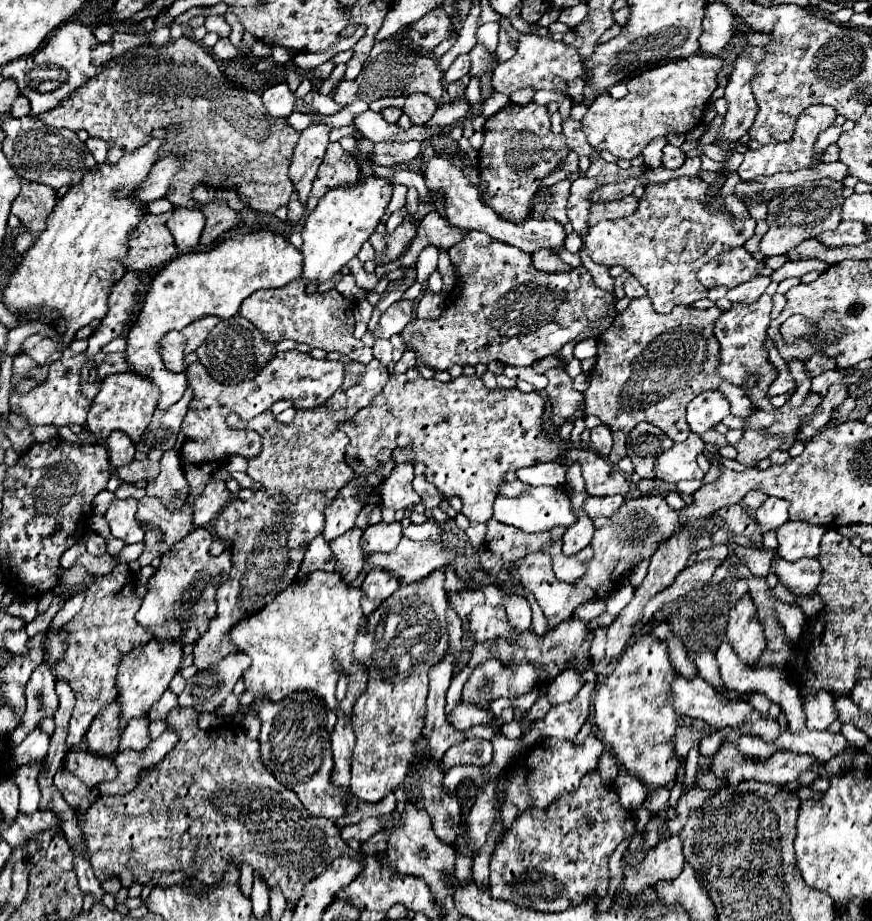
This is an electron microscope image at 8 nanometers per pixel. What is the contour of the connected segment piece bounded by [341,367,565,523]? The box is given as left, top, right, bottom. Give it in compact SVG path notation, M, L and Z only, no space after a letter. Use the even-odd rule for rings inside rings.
M415 367L403 375L391 373L383 393L377 395L371 405L359 409L359 413L351 421L345 421L341 425L341 431L351 439L345 451L345 461L355 471L357 481L361 481L361 477L367 477L369 473L379 473L383 483L395 469L393 451L397 447L411 449L415 453L415 461L427 467L427 481L437 485L437 489L445 497L461 497L463 515L471 523L485 523L493 517L491 505L497 497L497 487L503 483L503 473L553 461L565 451L565 445L553 435L545 433L541 427L543 403L545 401L539 393L521 393L519 389L499 387L489 391L477 375L461 375L449 383L441 383L437 379L423 379Z

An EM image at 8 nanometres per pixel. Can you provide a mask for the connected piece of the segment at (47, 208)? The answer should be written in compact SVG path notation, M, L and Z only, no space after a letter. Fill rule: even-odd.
M21 181L21 193L13 201L11 213L21 221L21 225L31 233L41 233L45 229L45 219L57 205L57 191L47 185Z

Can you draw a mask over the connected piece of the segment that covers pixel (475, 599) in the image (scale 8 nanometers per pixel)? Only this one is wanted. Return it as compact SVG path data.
M463 591L463 593L449 593L449 603L455 607L457 615L463 619L471 613L475 605L481 605L485 601L483 591Z

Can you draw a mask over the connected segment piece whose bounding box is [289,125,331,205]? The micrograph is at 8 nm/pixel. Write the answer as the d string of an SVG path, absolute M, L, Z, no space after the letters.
M311 125L301 133L295 145L293 161L289 167L289 179L303 205L307 203L317 167L321 165L325 149L329 145L329 131L331 127L327 125Z

